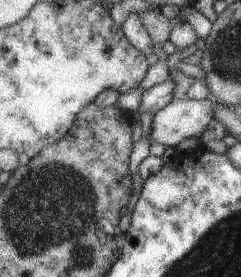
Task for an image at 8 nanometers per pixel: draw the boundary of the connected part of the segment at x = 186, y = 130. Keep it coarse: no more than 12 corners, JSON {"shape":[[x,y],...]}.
{"shape":[[211,97],[174,100],[155,112],[150,140],[175,148],[202,141]]}

